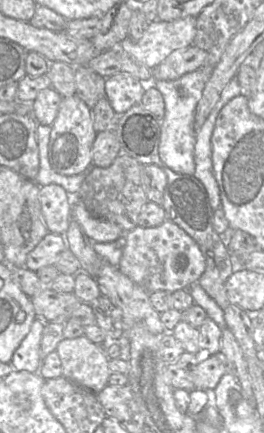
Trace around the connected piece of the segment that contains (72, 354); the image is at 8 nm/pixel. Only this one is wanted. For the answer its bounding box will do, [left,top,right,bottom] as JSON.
[57,335,109,393]

